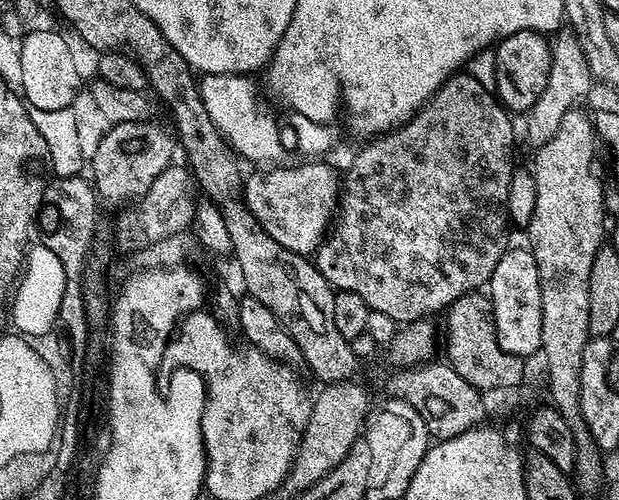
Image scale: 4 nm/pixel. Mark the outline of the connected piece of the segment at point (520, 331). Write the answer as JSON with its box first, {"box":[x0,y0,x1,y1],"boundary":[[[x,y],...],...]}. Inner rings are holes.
{"box":[488,248,544,360],"boundary":[[[508,248],[504,256],[500,256],[500,264],[496,264],[496,272],[492,272],[488,283],[488,297],[500,348],[523,360],[529,359],[529,354],[537,355],[542,348],[544,308],[540,302],[540,272],[529,248]]]}

